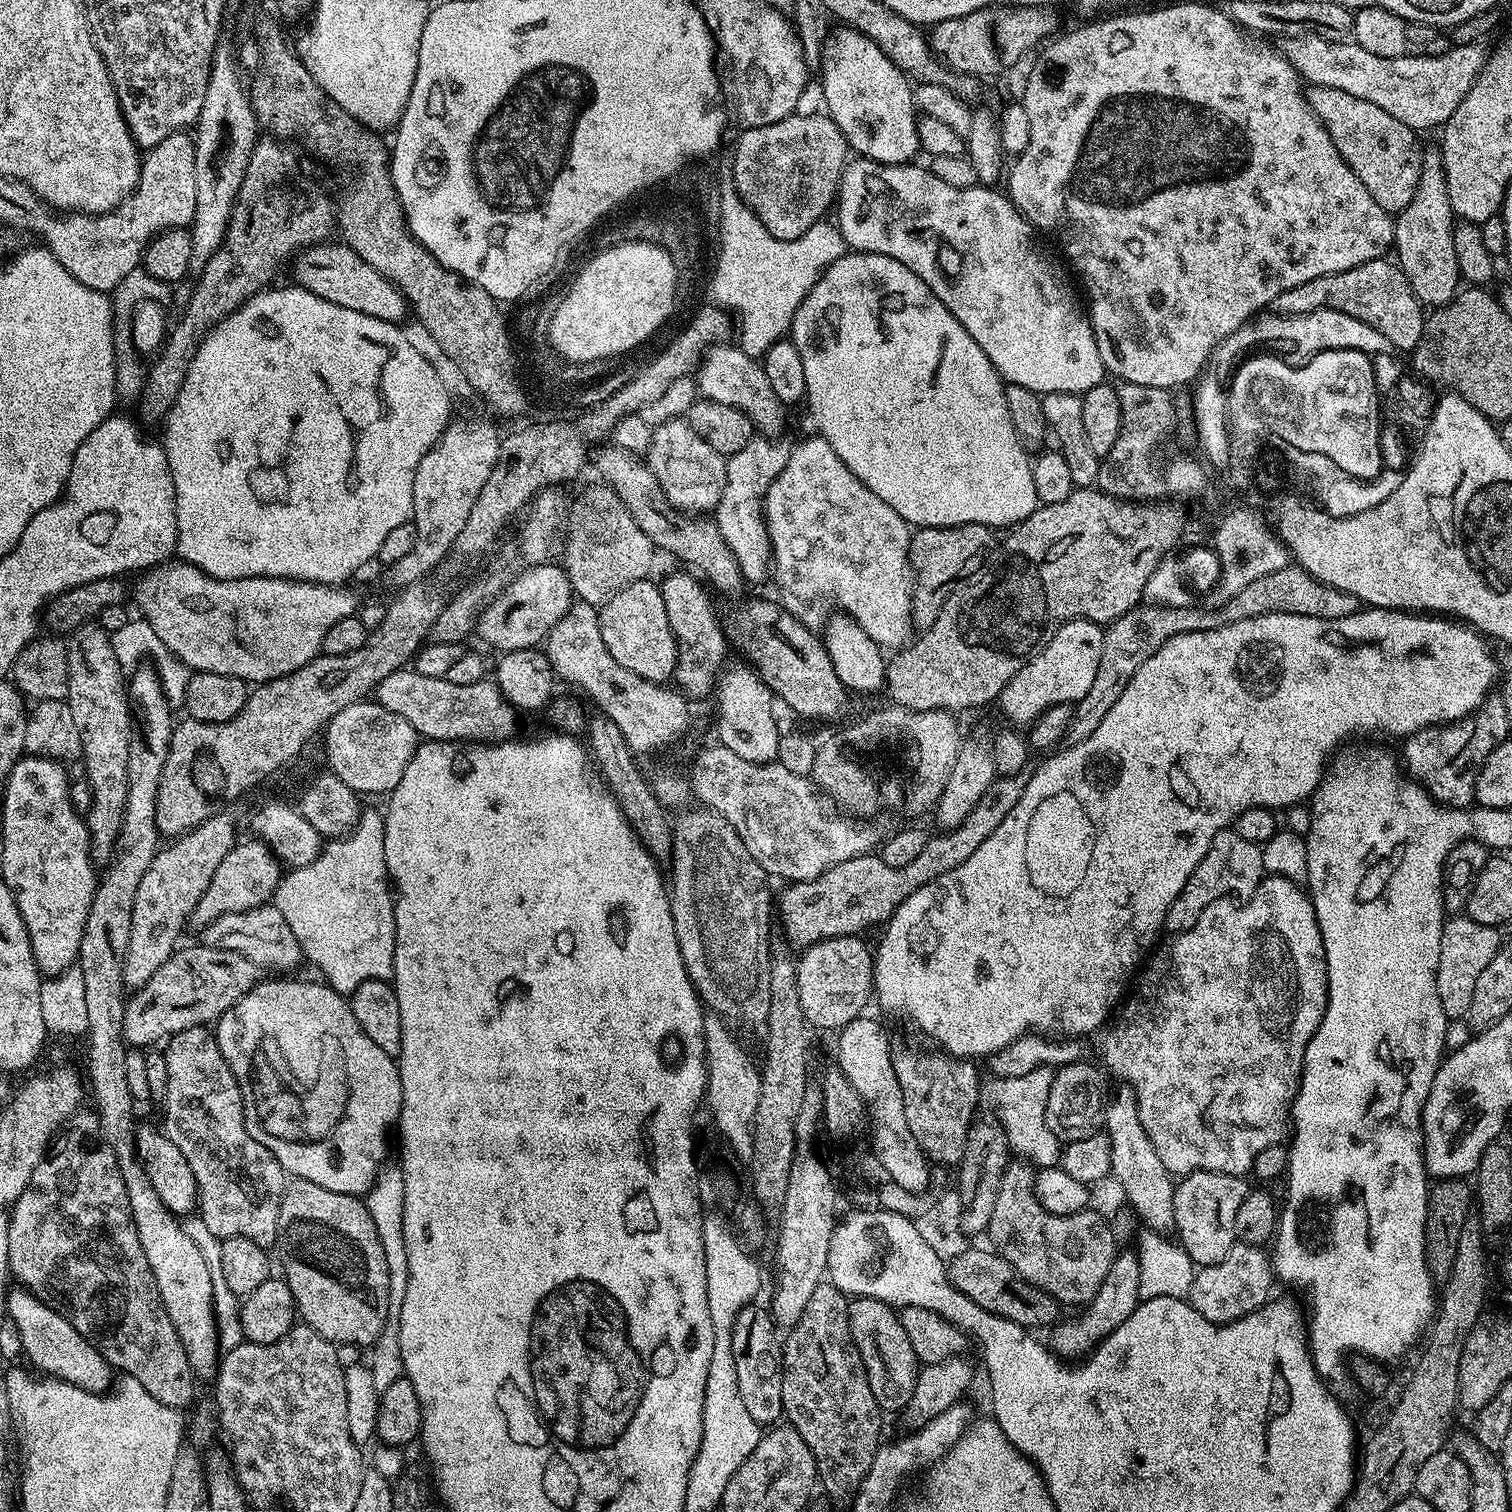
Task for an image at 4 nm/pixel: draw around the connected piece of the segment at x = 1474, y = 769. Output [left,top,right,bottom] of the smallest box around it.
[1403,694,1510,808]

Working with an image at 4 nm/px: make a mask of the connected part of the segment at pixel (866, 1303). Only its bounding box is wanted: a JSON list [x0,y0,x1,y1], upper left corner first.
[848,1297,920,1414]

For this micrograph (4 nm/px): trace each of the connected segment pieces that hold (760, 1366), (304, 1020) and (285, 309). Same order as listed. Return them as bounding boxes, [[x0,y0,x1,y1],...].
[[730,1302,784,1426],[214,979,402,1197],[166,286,453,585]]

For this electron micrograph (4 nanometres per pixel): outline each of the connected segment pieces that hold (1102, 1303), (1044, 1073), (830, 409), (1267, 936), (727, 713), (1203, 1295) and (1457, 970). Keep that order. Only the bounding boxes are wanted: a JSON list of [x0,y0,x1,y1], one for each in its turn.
[[1051,1251,1141,1362],[995,1066,1062,1169],[790,250,1038,530],[1103,875,1328,1178],[716,667,782,764],[1186,1242,1274,1324],[1438,914,1501,1021]]

